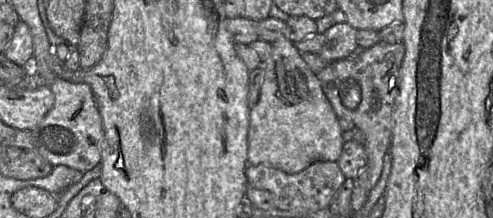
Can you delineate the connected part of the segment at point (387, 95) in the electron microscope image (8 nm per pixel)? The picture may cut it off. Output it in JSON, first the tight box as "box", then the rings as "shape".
{"box":[316,42,404,192],"shape":[[[379,42],[359,55],[352,53],[347,58],[329,63],[316,74],[338,118],[352,121],[365,135],[367,164],[355,179],[369,192],[381,176],[385,154],[390,152],[393,111],[399,94],[400,68],[404,55],[403,43],[390,45]]]}

